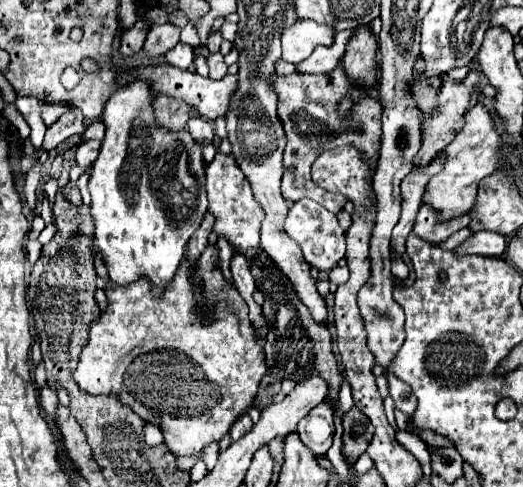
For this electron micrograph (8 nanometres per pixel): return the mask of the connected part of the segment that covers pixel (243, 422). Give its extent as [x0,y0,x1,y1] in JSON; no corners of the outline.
[229,413,253,443]

